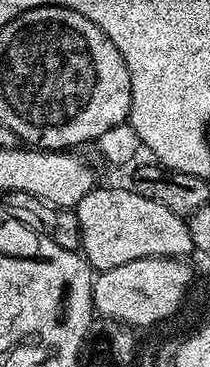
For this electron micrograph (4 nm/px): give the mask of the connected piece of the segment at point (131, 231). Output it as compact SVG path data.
M94 187L74 207L77 227L80 230L80 246L82 256L93 270L103 271L122 267L122 263L130 263L143 257L166 257L169 255L188 255L193 252L192 240L187 222L181 214L162 207L162 203L154 203L154 199L146 199L138 195L130 187L124 189L100 189Z

